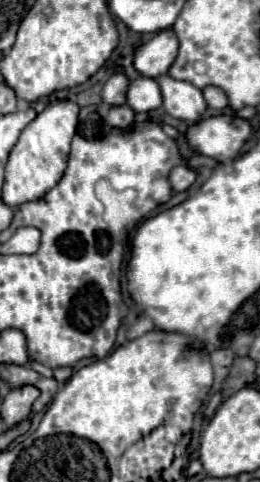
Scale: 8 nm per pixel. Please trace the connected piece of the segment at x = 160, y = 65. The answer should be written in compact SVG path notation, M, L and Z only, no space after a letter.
M168 28L154 34L150 40L146 40L136 48L134 66L142 76L156 78L160 74L166 74L166 68L170 68L176 54L178 54L178 38Z

